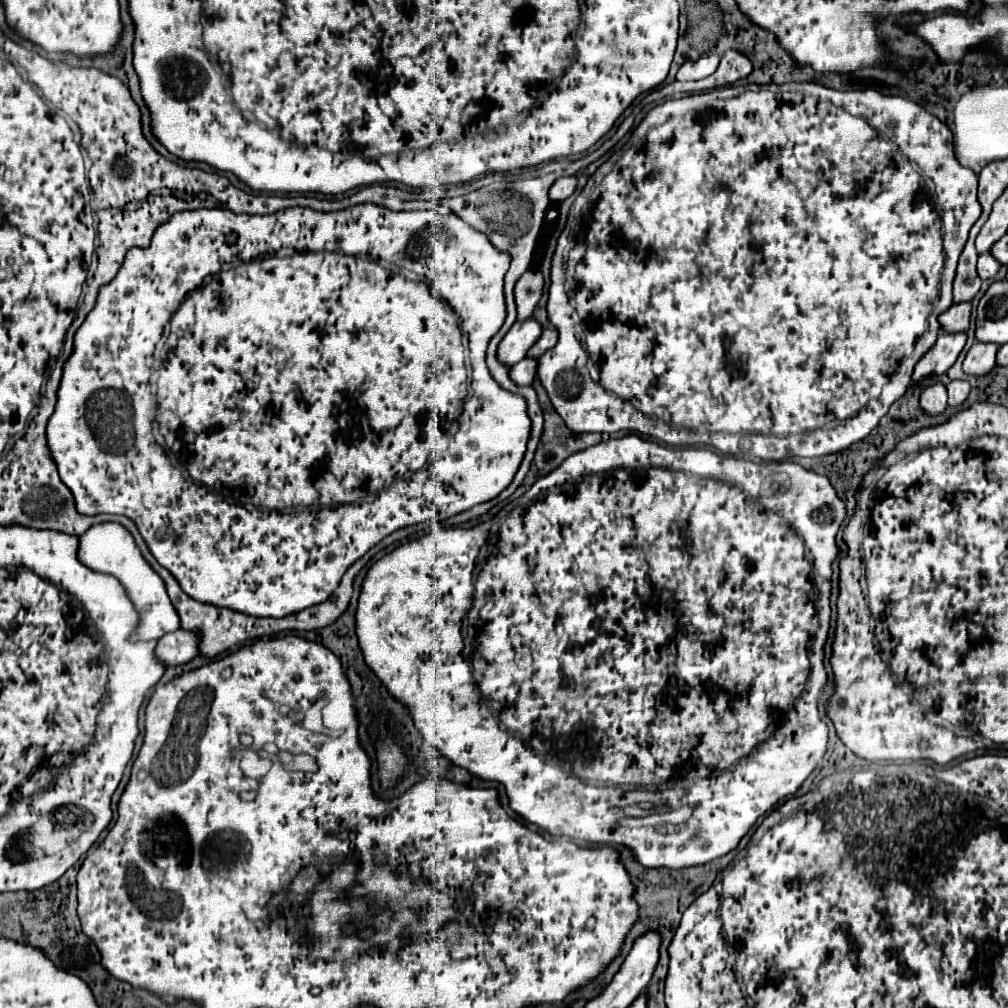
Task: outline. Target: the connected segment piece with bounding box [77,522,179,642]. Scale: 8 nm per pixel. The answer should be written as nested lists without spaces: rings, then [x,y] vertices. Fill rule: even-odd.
[[[105,522],[105,524],[97,524],[91,526],[91,530],[87,530],[81,538],[79,538],[79,552],[77,558],[95,572],[101,574],[111,574],[115,576],[123,588],[127,590],[127,596],[131,596],[131,602],[139,614],[139,626],[135,630],[135,634],[131,634],[131,640],[159,640],[163,638],[163,634],[175,632],[179,628],[179,616],[175,612],[175,608],[171,606],[171,600],[165,592],[165,584],[163,580],[157,576],[157,572],[145,562],[145,558],[141,556],[139,548],[133,542],[133,536],[119,524],[115,522]]]

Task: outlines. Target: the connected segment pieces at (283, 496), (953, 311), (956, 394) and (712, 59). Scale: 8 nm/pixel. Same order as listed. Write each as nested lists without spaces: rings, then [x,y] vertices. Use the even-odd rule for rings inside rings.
[[[359,204],[339,212],[317,212],[311,208],[297,206],[267,216],[231,214],[231,210],[227,208],[179,212],[171,216],[167,222],[163,222],[159,230],[155,230],[151,246],[131,248],[125,254],[125,264],[109,284],[101,286],[95,308],[89,312],[89,316],[75,334],[71,358],[63,366],[55,412],[47,422],[49,454],[57,466],[59,478],[73,492],[75,508],[79,510],[79,514],[121,514],[131,518],[155,560],[175,576],[175,580],[187,596],[199,602],[267,618],[285,618],[287,614],[295,614],[299,610],[325,602],[335,590],[335,586],[339,586],[347,568],[355,564],[375,544],[379,544],[385,536],[393,534],[399,528],[433,520],[441,510],[443,520],[447,520],[477,504],[493,500],[513,482],[531,436],[531,418],[527,414],[527,402],[523,396],[503,390],[491,378],[485,362],[487,346],[483,346],[483,350],[475,350],[475,346],[471,346],[469,350],[471,394],[467,396],[469,382],[465,366],[465,348],[461,346],[463,332],[471,334],[471,338],[479,334],[479,342],[489,342],[491,336],[497,334],[503,326],[503,278],[509,270],[509,264],[511,254],[491,246],[487,234],[475,230],[473,226],[467,226],[467,222],[463,222],[449,208],[423,212],[393,212],[375,204]],[[281,248],[291,248],[295,252],[289,256],[277,256],[275,252]],[[381,262],[407,268],[423,280],[409,280],[401,272],[391,272]],[[167,322],[171,324],[171,336],[175,338],[175,344],[171,348],[171,356],[161,364],[159,370],[155,406],[155,396],[151,394],[147,380],[151,376],[153,348],[159,342],[163,326]],[[407,346],[425,348],[407,350]],[[459,410],[463,410],[461,416]],[[153,416],[163,436],[167,436],[169,452],[173,452],[177,458],[177,462],[173,464],[169,462],[165,450],[153,440]],[[455,418],[461,420],[457,436],[451,440],[447,452],[441,458],[427,464],[431,452],[431,440],[427,438],[427,432],[433,430],[433,424],[441,432],[447,432],[449,424],[455,424]],[[87,422],[91,422],[91,428]]]
[[[959,302],[939,316],[939,324],[945,332],[965,332],[969,328],[969,318],[971,302]]]
[[[951,380],[947,384],[947,390],[949,390],[949,406],[961,406],[969,396],[971,386],[967,380]]]
[[[701,56],[695,62],[685,62],[679,72],[677,72],[677,80],[679,82],[687,82],[687,80],[703,80],[707,76],[711,76],[719,66],[719,56]],[[689,68],[689,70],[685,70]]]

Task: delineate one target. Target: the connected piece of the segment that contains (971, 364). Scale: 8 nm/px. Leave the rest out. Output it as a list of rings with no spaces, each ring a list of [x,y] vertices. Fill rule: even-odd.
[[[975,342],[971,350],[967,352],[967,358],[963,362],[963,370],[967,374],[987,374],[991,368],[995,368],[995,354],[999,346],[991,346],[987,342]]]

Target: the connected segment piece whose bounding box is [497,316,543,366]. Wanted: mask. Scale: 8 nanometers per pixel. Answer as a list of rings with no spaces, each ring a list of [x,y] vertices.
[[[531,316],[523,322],[515,322],[513,328],[507,332],[503,342],[499,344],[499,360],[513,366],[527,356],[527,350],[537,342],[543,326]]]

